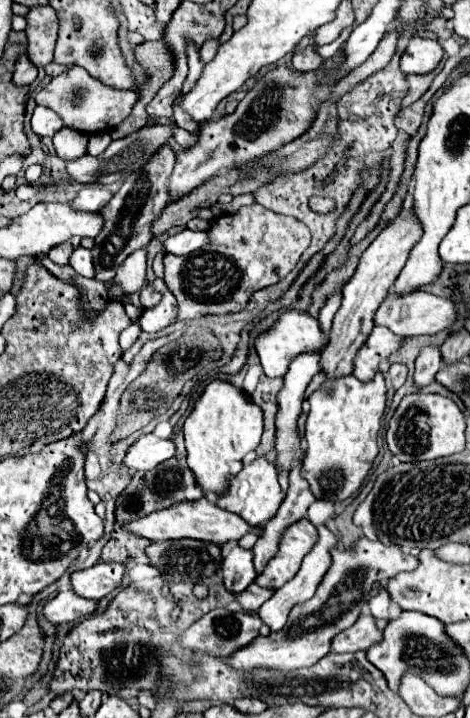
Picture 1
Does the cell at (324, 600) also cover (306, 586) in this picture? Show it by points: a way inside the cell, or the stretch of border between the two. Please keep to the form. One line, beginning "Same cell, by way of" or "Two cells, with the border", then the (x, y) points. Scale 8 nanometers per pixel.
Two cells, with the border (287, 622), (294, 606), (307, 602), (315, 596), (320, 582), (322, 582), (326, 572), (328, 572), (328, 568), (332, 565), (332, 556)

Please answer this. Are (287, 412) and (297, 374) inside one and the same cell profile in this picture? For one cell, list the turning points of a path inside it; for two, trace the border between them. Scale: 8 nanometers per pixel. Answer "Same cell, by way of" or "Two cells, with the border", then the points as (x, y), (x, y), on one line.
Same cell, by way of (295, 394)

